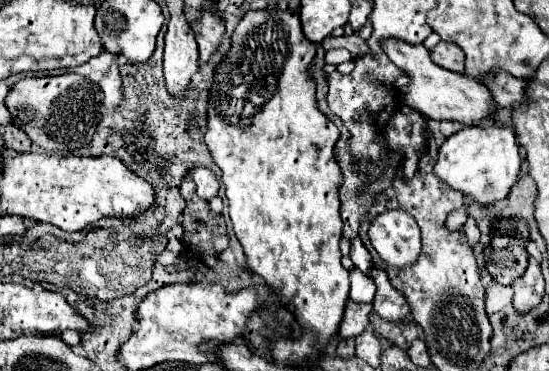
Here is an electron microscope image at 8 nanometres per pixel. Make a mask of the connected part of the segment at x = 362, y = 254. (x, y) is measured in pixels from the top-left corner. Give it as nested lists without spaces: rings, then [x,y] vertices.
[[[353,237],[349,257],[351,257],[351,261],[355,263],[355,267],[357,267],[357,269],[361,269],[365,275],[369,275],[369,263],[371,263],[371,255],[369,255],[369,251],[365,249],[365,245],[363,245],[363,241],[361,241],[359,237]]]

